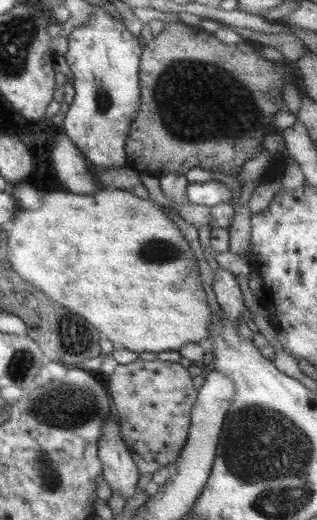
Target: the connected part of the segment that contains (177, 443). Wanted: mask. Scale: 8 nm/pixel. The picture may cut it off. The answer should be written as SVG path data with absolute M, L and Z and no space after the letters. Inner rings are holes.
M137 358L131 363L117 364L108 375L108 393L118 417L118 431L138 475L152 475L158 469L173 464L189 431L190 413L198 389L191 382L187 368L178 362Z

